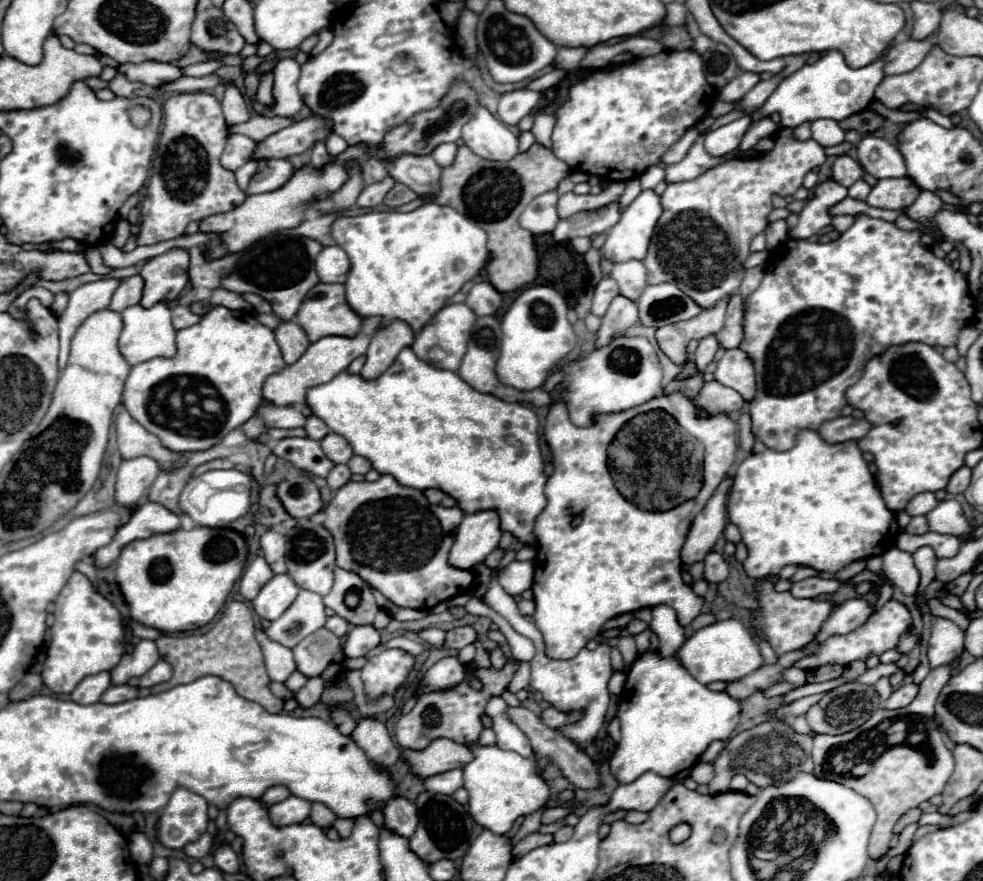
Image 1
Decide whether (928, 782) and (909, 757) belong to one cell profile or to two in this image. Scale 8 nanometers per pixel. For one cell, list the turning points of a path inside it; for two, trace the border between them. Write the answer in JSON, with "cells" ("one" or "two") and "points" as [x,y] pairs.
{"cells":"one","points":[[912,775]]}

